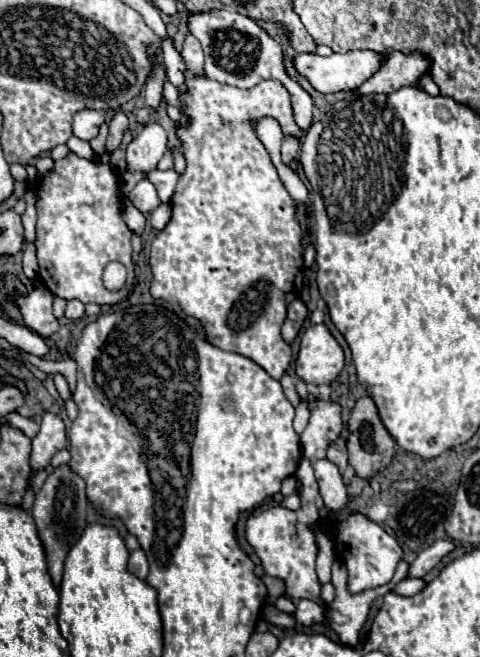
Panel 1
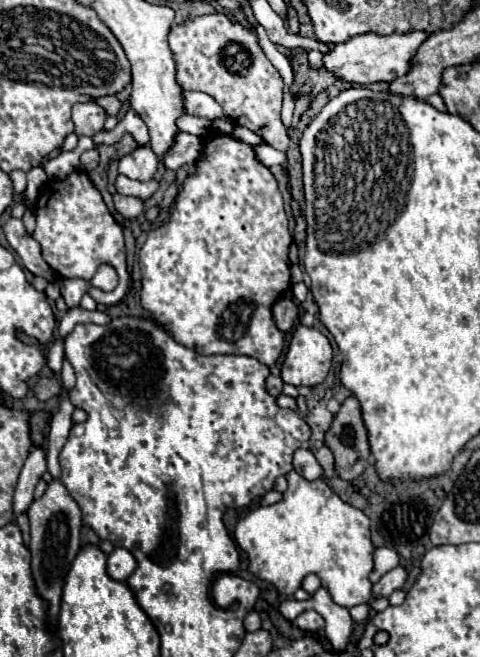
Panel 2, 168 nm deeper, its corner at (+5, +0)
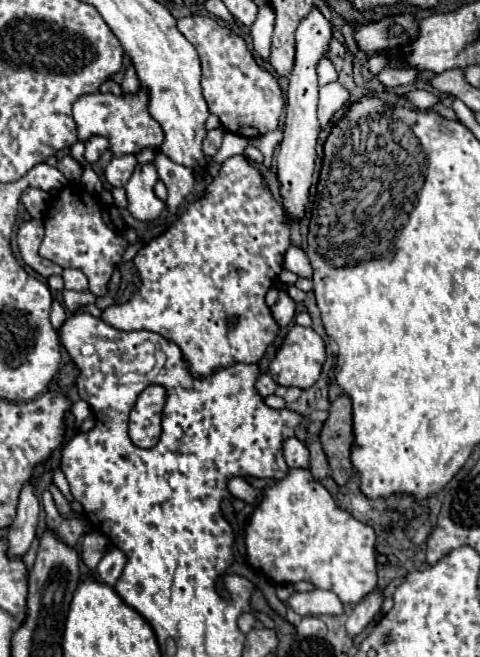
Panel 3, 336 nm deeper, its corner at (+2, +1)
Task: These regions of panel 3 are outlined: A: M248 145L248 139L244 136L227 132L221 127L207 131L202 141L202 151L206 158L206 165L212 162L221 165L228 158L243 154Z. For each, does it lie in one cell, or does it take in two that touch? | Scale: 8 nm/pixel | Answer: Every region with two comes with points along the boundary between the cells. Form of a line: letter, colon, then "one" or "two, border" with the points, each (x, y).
A: two, border (225, 131), (221, 144), (214, 155), (206, 160)

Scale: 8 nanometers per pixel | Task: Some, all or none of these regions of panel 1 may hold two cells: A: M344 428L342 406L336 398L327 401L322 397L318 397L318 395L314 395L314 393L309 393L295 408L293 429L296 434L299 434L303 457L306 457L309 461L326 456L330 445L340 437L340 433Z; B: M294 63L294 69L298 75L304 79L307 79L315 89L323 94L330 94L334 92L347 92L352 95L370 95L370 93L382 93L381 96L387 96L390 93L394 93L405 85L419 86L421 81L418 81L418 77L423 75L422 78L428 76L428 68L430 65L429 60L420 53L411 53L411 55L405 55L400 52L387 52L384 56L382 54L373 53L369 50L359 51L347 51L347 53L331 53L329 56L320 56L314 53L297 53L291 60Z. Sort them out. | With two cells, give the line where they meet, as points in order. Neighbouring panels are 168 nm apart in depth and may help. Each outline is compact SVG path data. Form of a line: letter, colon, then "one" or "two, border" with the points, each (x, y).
A: two, border (301, 401), (306, 405), (308, 417), (300, 434)
B: two, border (383, 56), (376, 70), (354, 88), (352, 92)

